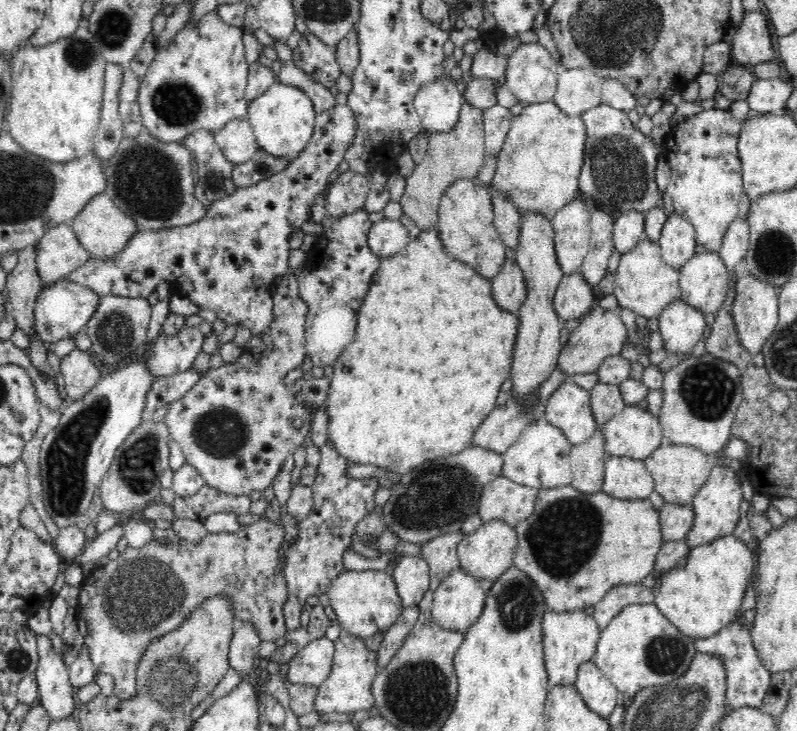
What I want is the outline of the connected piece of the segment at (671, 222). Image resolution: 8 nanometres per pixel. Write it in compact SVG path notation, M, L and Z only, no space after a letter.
M680 215L667 216L656 243L661 248L664 262L677 269L696 254L694 227L689 220Z

